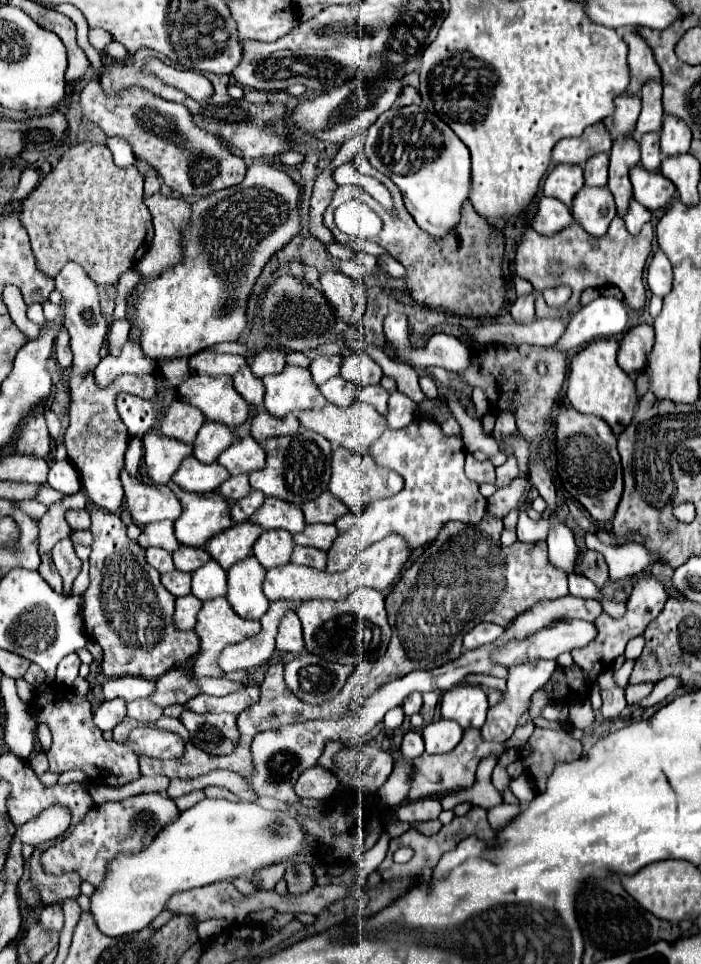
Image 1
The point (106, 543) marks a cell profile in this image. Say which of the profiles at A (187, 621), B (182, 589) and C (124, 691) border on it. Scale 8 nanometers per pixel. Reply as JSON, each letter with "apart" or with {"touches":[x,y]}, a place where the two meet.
{"A":{"touches":[175,622]},"B":{"touches":[166,588]},"C":{"touches":[130,675]}}

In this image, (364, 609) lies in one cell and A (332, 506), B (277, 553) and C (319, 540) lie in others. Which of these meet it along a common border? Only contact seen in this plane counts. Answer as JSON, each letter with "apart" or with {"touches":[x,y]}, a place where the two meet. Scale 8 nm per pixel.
{"A":"apart","B":"apart","C":"apart"}

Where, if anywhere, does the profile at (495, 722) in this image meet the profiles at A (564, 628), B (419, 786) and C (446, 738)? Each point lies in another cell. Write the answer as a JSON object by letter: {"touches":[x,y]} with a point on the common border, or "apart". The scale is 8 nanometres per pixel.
{"A":{"touches":[532,659]},"B":{"touches":[490,739]},"C":"apart"}

